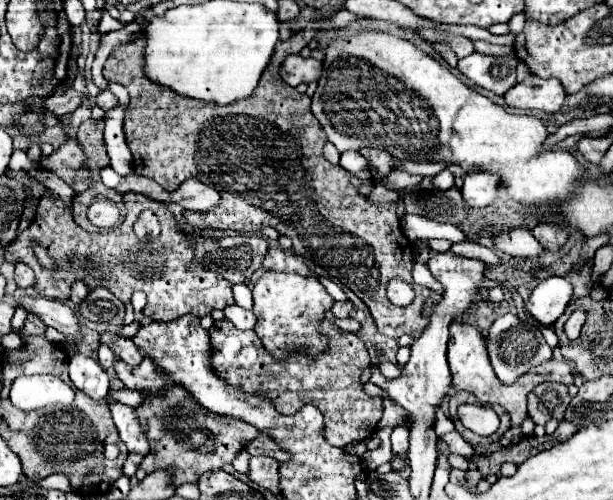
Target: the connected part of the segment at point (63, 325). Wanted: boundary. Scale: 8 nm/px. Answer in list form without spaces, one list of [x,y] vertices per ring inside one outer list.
[[[24,295],[18,299],[18,305],[22,309],[26,309],[28,313],[36,313],[46,325],[58,329],[60,333],[64,333],[74,343],[80,341],[80,333],[78,333],[80,321],[68,303],[64,305],[62,301],[52,301],[48,297]]]

